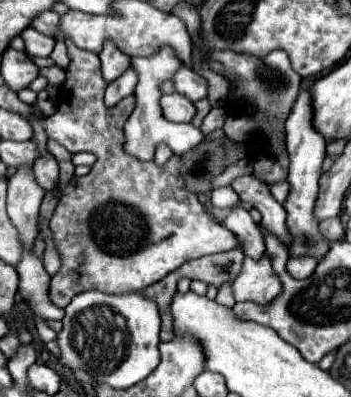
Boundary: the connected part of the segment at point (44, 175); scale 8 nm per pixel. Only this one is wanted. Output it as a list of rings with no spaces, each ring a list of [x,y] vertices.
[[[44,157],[44,161],[36,161],[34,177],[42,189],[54,189],[58,183],[58,163],[54,157]]]

